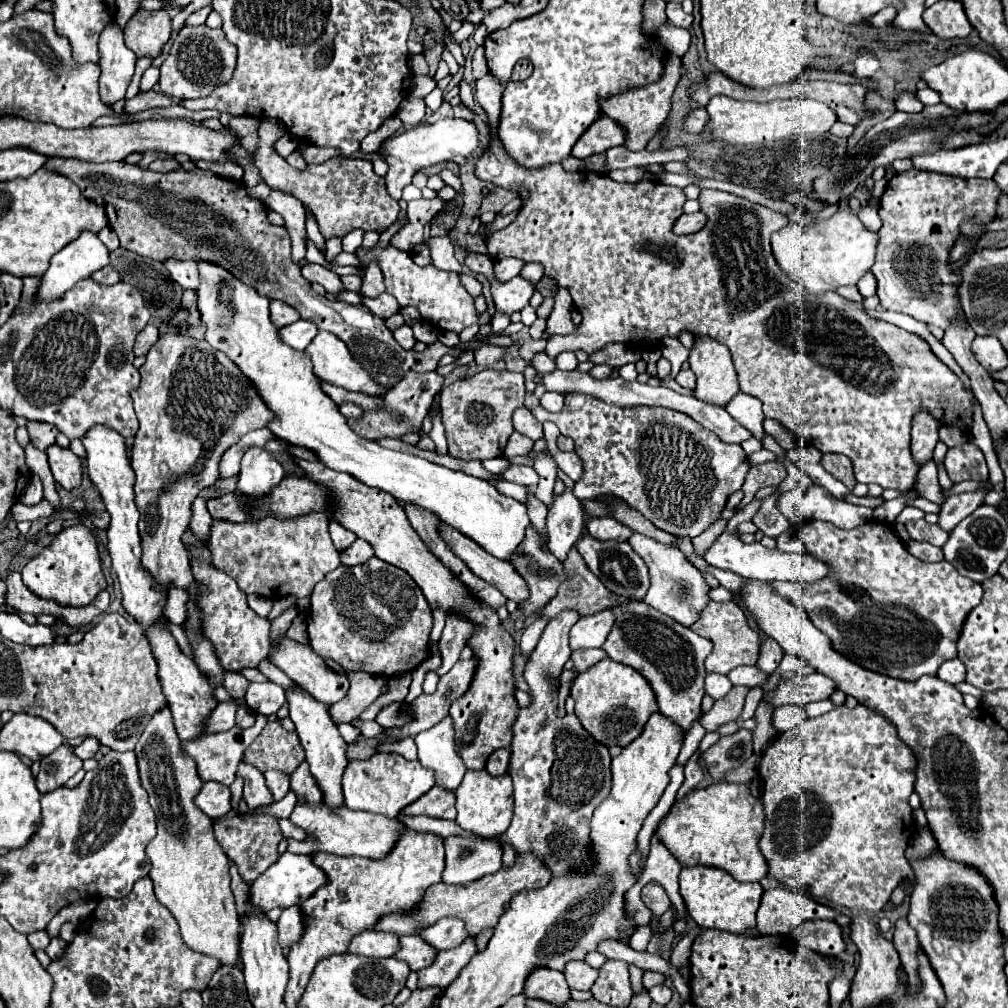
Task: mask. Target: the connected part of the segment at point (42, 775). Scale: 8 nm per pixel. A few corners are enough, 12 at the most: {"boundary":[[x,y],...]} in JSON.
{"boundary":[[73,746],[41,758],[37,788],[41,794],[61,788],[83,760]]}

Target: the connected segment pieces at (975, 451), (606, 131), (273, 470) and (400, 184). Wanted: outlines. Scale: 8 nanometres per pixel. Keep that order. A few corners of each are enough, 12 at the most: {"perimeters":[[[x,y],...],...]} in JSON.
{"perimeters":[[[977,444],[949,448],[945,468],[953,484],[987,480]],[[607,114],[583,132],[575,158],[589,158],[625,142],[627,132]],[[265,448],[241,460],[237,492],[263,496],[285,470]],[[473,120],[419,124],[381,144],[387,192],[401,200],[423,166],[471,156]]]}

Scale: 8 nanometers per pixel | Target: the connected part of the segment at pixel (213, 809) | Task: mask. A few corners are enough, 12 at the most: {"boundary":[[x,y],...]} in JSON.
{"boundary":[[205,782],[195,806],[209,818],[231,810],[231,792]]}

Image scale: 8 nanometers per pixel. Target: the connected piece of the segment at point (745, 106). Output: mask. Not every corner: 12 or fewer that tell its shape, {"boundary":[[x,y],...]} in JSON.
{"boundary":[[713,96],[699,144],[769,144],[827,132],[817,100]]}

